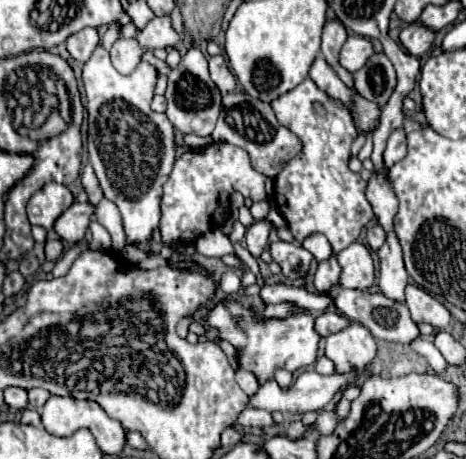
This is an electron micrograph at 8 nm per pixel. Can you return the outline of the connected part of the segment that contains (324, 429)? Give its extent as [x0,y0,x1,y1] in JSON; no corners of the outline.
[314,409,338,435]

